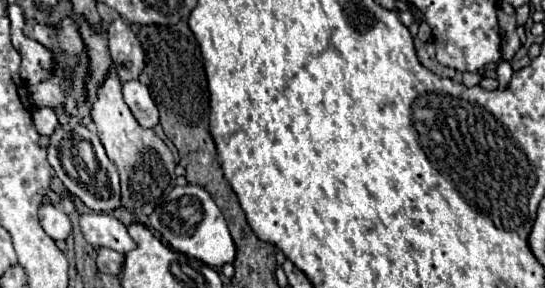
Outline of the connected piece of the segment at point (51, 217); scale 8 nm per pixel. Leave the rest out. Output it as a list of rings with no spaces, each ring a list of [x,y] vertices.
[[[51,204],[39,208],[39,222],[53,240],[65,240],[71,234],[69,216]]]

